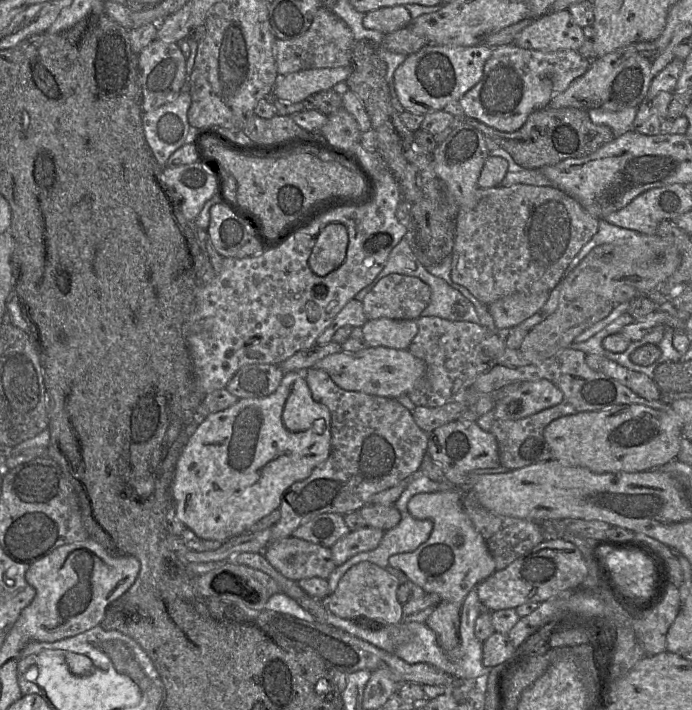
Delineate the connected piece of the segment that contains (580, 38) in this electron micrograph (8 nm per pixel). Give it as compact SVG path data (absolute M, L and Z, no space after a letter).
M567 10L548 13L535 19L515 38L520 48L553 52L578 51L585 41L583 29L575 23Z

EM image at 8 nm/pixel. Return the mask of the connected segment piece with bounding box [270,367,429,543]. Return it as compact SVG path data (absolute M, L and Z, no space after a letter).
M315 367L304 371L303 375L312 398L327 406L330 411L331 449L327 460L314 468L308 478L295 482L284 492L279 507L280 519L271 527L270 543L290 537L295 529L316 515L358 512L370 503L375 494L399 484L417 472L427 453L429 433L419 428L412 413L396 399L344 390L325 371Z

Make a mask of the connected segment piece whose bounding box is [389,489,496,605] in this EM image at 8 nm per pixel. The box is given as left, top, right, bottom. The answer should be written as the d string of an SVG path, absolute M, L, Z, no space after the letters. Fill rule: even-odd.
M461 490L416 494L409 500L407 509L415 519L431 520L433 529L429 538L413 552L392 555L389 566L403 571L425 593L436 593L442 600L462 605L470 590L496 571L496 565L463 507ZM457 535L463 537L462 545L453 543Z

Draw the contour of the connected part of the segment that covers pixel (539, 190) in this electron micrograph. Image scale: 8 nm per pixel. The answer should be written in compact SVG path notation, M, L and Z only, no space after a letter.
M514 184L478 188L476 206L470 210L459 209L455 220L451 279L485 305L514 293L550 292L565 276L572 259L598 229L599 219L556 187Z

